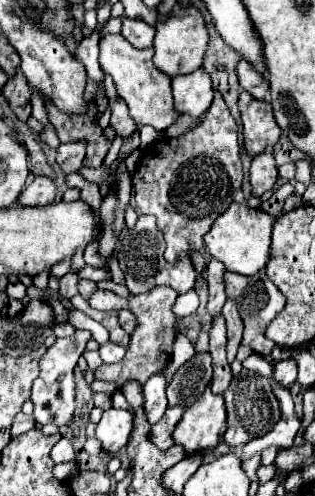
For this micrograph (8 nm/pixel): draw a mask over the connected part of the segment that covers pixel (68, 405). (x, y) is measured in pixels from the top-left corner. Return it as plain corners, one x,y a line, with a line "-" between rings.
76,330
68,338
56,338
56,342
46,350
40,360
40,376
34,380
32,386
32,402
34,402
34,416
38,424
56,424
66,426
72,420
76,410
76,382
74,382
74,368
86,348
86,342
92,338
90,330

